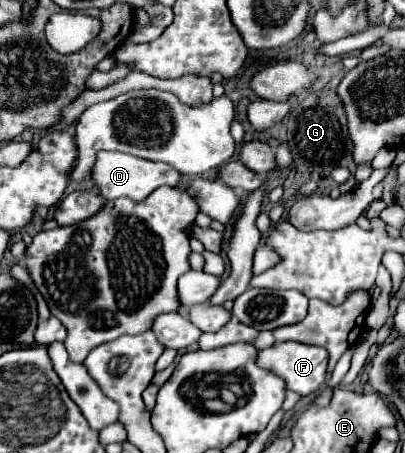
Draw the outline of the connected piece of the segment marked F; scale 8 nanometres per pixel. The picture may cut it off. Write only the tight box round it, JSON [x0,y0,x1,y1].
[257,341,327,395]

